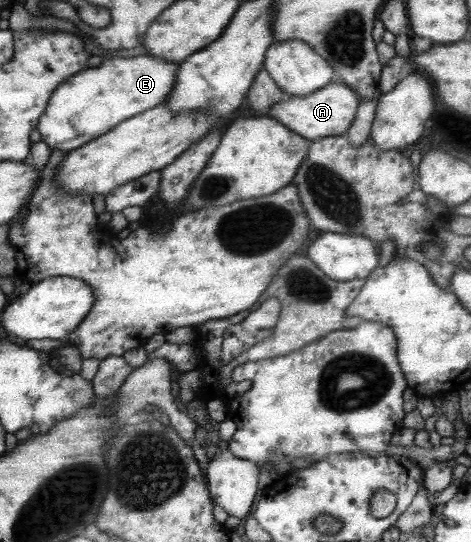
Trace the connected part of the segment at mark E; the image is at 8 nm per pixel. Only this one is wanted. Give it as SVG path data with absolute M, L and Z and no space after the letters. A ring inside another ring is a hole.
M148 55L106 59L102 67L81 71L68 83L60 84L60 89L56 89L49 100L48 113L44 113L37 130L52 150L71 152L79 149L112 131L121 121L162 104L173 90L178 69L179 65L174 62Z

